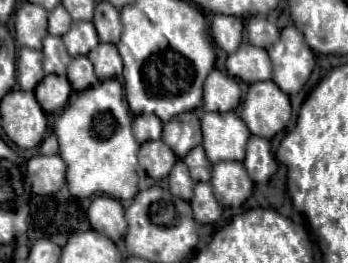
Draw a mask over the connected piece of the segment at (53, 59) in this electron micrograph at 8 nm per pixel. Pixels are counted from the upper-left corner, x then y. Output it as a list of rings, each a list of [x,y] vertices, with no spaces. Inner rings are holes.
[[[48,35],[44,39],[44,73],[56,73],[56,75],[64,75],[68,63],[72,61],[72,57],[68,55],[62,37],[54,37]]]

